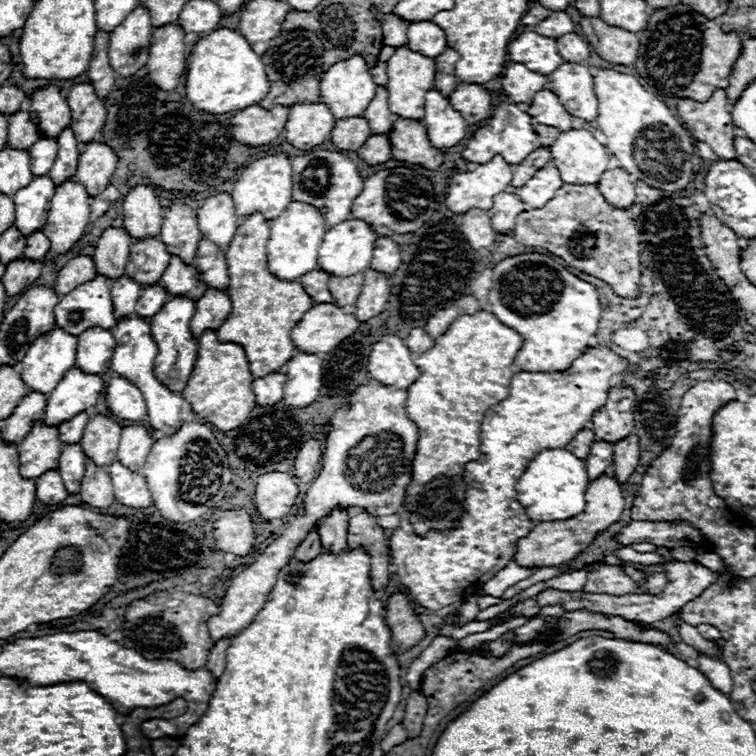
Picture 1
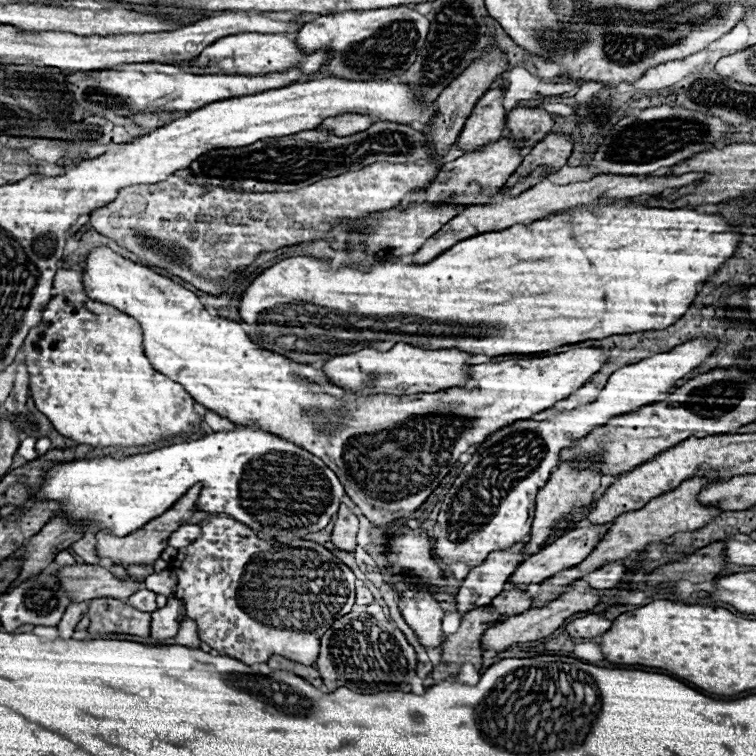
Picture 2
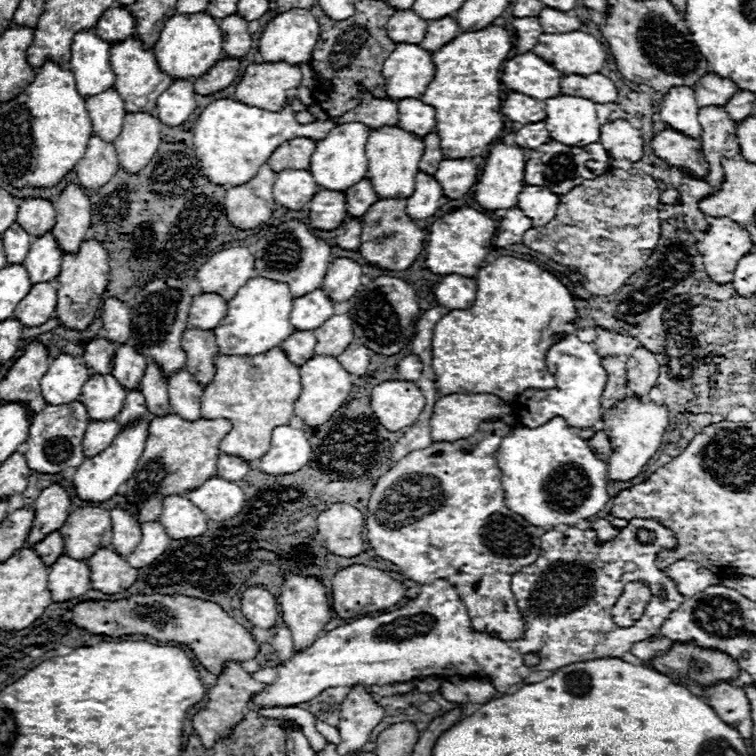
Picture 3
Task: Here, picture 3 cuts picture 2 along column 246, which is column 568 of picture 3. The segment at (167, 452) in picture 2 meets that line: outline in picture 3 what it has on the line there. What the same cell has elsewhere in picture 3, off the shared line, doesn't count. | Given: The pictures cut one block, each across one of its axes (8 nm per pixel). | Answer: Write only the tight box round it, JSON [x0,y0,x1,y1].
[496,418,610,528]

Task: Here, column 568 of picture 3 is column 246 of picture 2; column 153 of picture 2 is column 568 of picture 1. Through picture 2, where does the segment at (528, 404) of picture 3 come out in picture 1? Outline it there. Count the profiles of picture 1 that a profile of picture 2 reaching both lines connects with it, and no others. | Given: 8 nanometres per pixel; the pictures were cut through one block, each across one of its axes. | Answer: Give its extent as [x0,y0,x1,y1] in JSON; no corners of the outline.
[486,254,598,372]

